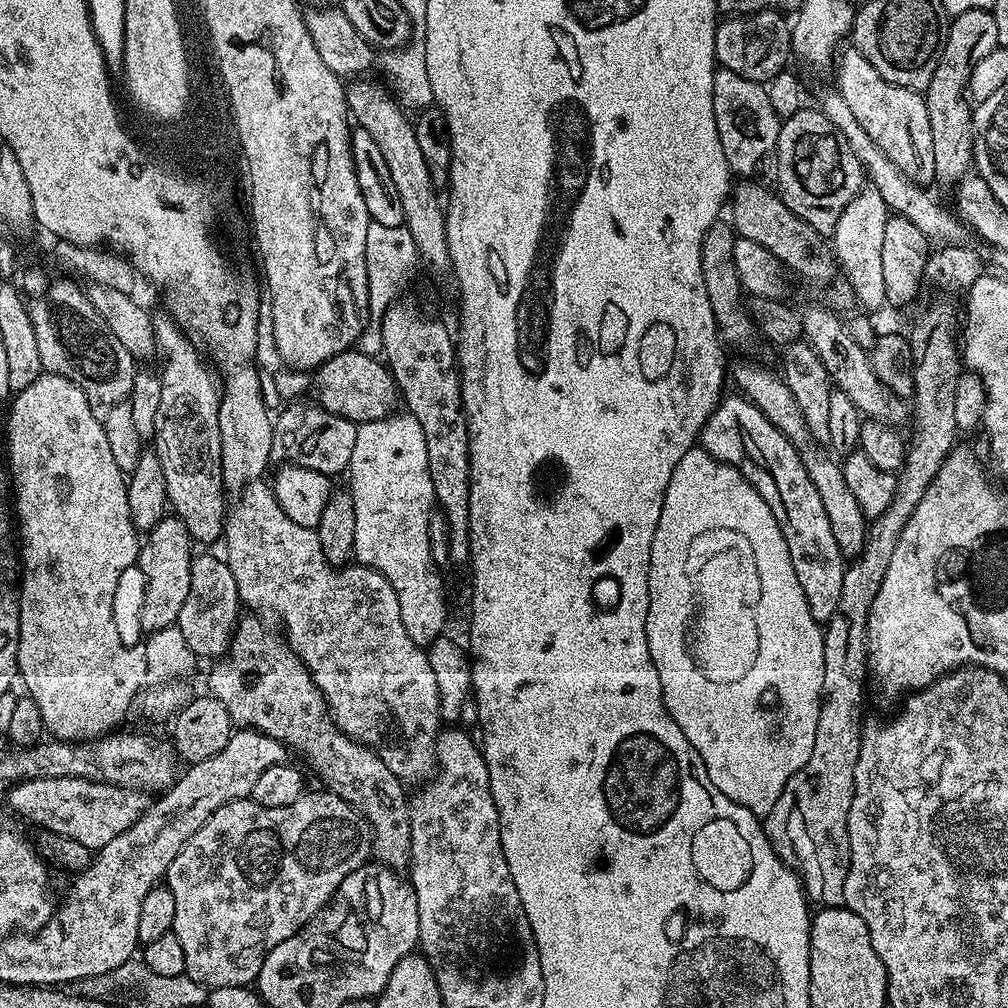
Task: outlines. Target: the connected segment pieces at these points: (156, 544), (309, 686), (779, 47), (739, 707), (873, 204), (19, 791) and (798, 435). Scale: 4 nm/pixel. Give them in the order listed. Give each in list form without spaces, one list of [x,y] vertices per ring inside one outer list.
[[[165,515],[143,537],[138,557],[138,569],[144,575],[144,597],[140,600],[140,624],[145,633],[173,627],[182,614],[182,602],[190,594],[190,566],[194,541],[186,526],[175,515]]]
[[[244,614],[237,619],[227,653],[213,663],[216,665],[208,676],[207,691],[215,696],[218,702],[222,702],[222,706],[226,706],[237,729],[253,728],[255,732],[261,732],[282,742],[285,748],[295,755],[297,752],[298,755],[304,756],[305,762],[316,768],[317,774],[328,783],[325,785],[338,798],[354,806],[354,810],[358,810],[368,819],[368,825],[372,827],[374,833],[375,859],[393,870],[407,869],[412,862],[410,846],[412,831],[408,809],[410,796],[409,793],[404,793],[406,791],[404,781],[392,773],[390,766],[386,766],[386,762],[382,762],[382,758],[372,748],[351,740],[336,725],[332,720],[332,713],[328,710],[328,704],[324,701],[324,695],[318,690],[308,667],[296,657],[296,651],[286,643],[285,637],[279,631],[276,633],[266,621],[259,620],[256,617],[259,615],[248,615],[252,616]]]
[[[765,10],[752,12],[748,16],[728,16],[721,19],[716,26],[716,63],[726,70],[734,70],[734,74],[742,74],[747,80],[767,82],[772,80],[779,72],[789,67],[788,59],[793,59],[792,25],[779,16],[779,11]]]
[[[693,446],[686,454],[682,454],[682,462],[678,462],[678,466],[674,466],[674,474],[670,474],[670,486],[666,486],[666,498],[662,502],[662,518],[658,518],[658,530],[654,530],[654,542],[650,550],[648,593],[650,594],[650,602],[648,603],[648,617],[646,618],[646,638],[650,646],[650,658],[658,670],[658,682],[662,686],[664,705],[670,714],[670,718],[674,718],[674,722],[678,722],[682,734],[686,734],[686,738],[690,738],[690,746],[694,746],[694,750],[698,750],[698,754],[706,766],[706,774],[710,774],[710,782],[714,782],[714,786],[718,786],[718,790],[722,790],[722,794],[726,794],[726,798],[746,806],[746,810],[750,810],[755,816],[768,817],[770,810],[774,810],[774,802],[778,802],[778,798],[782,798],[782,790],[786,786],[786,782],[790,782],[790,778],[794,778],[794,774],[798,774],[798,770],[802,770],[802,766],[806,766],[806,762],[810,762],[810,754],[814,754],[814,734],[818,734],[820,698],[824,695],[822,690],[822,682],[824,681],[824,634],[821,621],[815,620],[810,614],[806,594],[798,582],[798,574],[794,574],[794,562],[790,562],[790,550],[786,546],[786,538],[782,534],[780,523],[774,518],[770,506],[766,506],[762,494],[758,494],[758,490],[754,490],[754,486],[740,473],[739,468],[726,463],[724,460],[715,460],[702,446]]]
[[[871,182],[865,183],[860,189],[859,194],[851,200],[850,205],[846,206],[842,215],[838,218],[838,225],[832,235],[832,249],[837,259],[837,263],[842,272],[849,277],[846,280],[847,285],[851,288],[853,297],[865,311],[875,312],[881,305],[884,306],[885,298],[885,282],[883,279],[882,269],[882,249],[883,249],[883,231],[886,228],[890,211],[878,188]]]
[[[34,778],[33,780],[24,780],[20,784],[13,784],[6,793],[8,804],[17,812],[17,817],[25,816],[28,820],[33,820],[37,824],[38,829],[45,830],[58,836],[72,838],[91,850],[99,850],[102,846],[106,846],[106,842],[118,838],[118,834],[122,834],[126,830],[130,830],[130,826],[134,826],[134,822],[138,822],[138,818],[142,818],[142,814],[148,809],[150,803],[149,793],[138,788],[123,788],[117,784],[104,784],[101,780],[87,780],[86,778]]]
[[[740,364],[736,368],[736,384],[740,387],[737,389],[756,404],[758,410],[766,414],[768,421],[798,450],[802,466],[806,466],[806,474],[810,474],[810,482],[814,482],[814,490],[818,490],[822,497],[822,507],[826,510],[826,518],[830,518],[830,530],[838,542],[838,550],[842,550],[845,558],[859,556],[868,541],[869,517],[864,515],[862,506],[858,506],[858,498],[854,498],[850,486],[846,486],[841,461],[810,434],[810,426],[806,426],[802,409],[794,400],[794,394],[790,392],[790,386],[784,381],[783,375],[764,364]]]

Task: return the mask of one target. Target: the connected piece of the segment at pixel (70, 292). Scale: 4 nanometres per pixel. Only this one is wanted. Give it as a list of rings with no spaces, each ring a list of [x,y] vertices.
[[[53,279],[43,296],[35,297],[28,304],[28,313],[38,334],[38,358],[44,372],[74,382],[86,394],[94,415],[103,418],[114,406],[129,399],[137,365],[126,346],[110,334],[83,287],[68,280]]]

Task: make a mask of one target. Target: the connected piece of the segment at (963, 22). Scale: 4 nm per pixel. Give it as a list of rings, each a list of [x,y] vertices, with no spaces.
[[[989,9],[966,10],[951,17],[944,50],[940,54],[934,78],[930,78],[930,86],[924,96],[926,110],[930,114],[930,134],[934,134],[934,170],[939,183],[955,186],[973,171],[974,108],[966,95],[966,89],[972,68],[997,46],[998,26]]]

